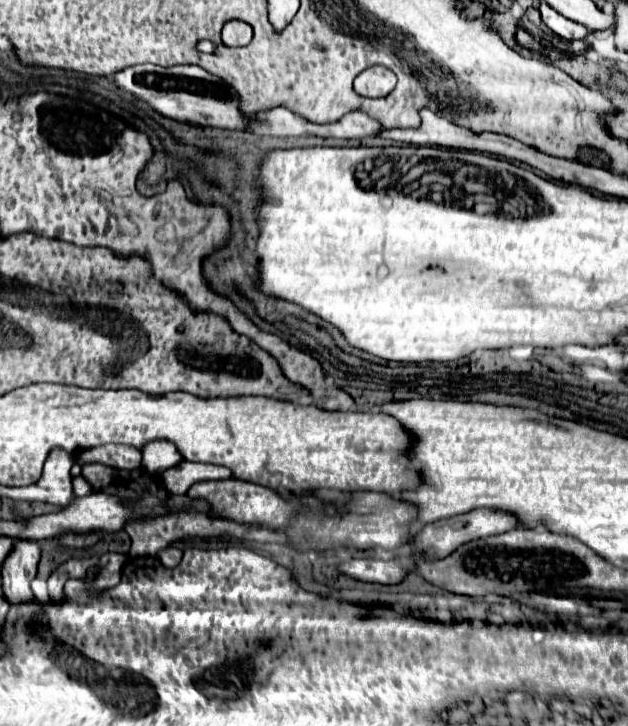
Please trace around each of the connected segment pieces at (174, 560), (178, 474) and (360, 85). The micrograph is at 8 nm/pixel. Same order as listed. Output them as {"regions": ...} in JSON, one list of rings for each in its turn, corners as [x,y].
{"regions":[[[[172,545],[172,547],[166,547],[164,551],[158,551],[158,557],[166,567],[176,567],[182,559],[182,551]]],[[[182,461],[176,467],[168,469],[162,473],[162,479],[166,483],[166,489],[170,493],[186,493],[190,485],[198,481],[208,481],[208,479],[230,479],[232,471],[220,465],[210,465],[210,463],[192,463],[192,461]]],[[[374,65],[354,79],[354,89],[362,97],[386,97],[396,85],[396,75],[386,67]]]]}

